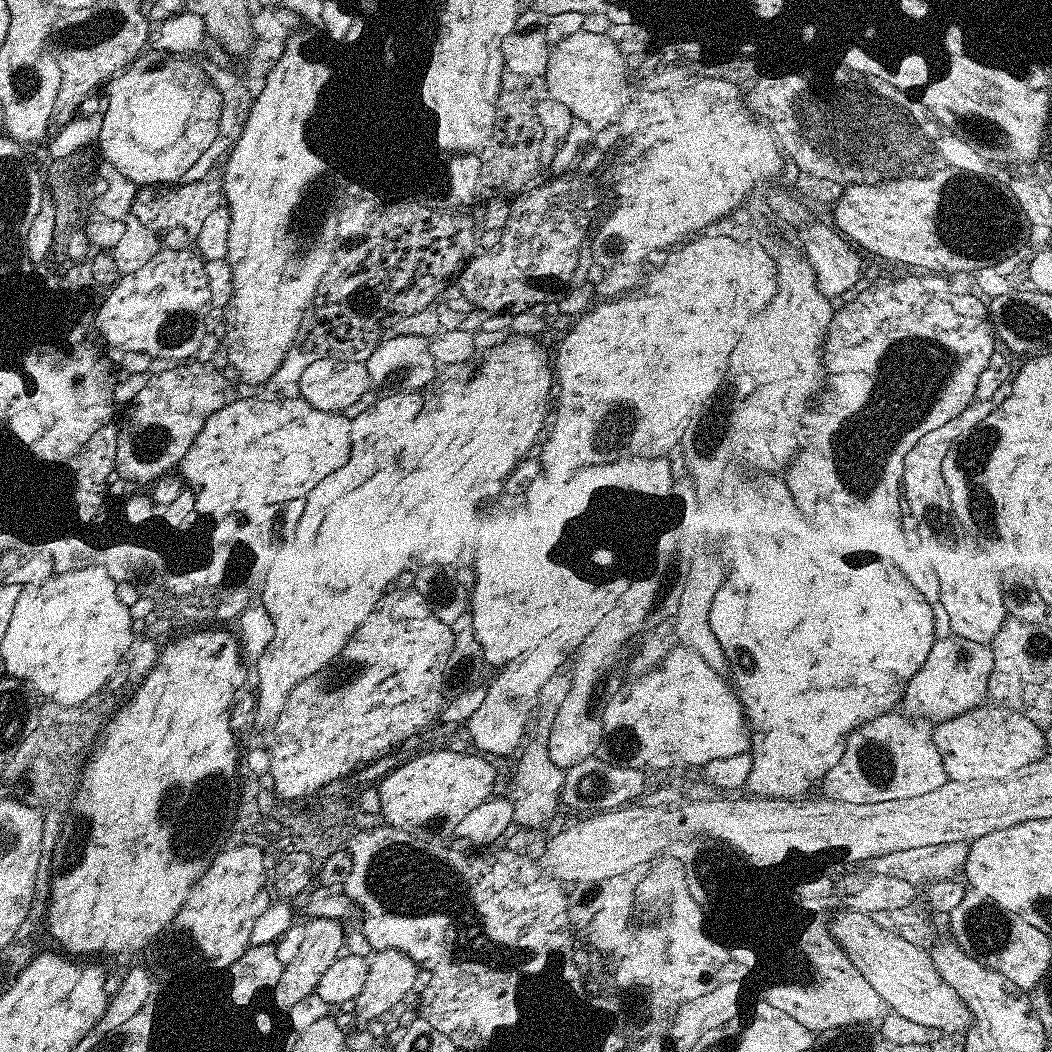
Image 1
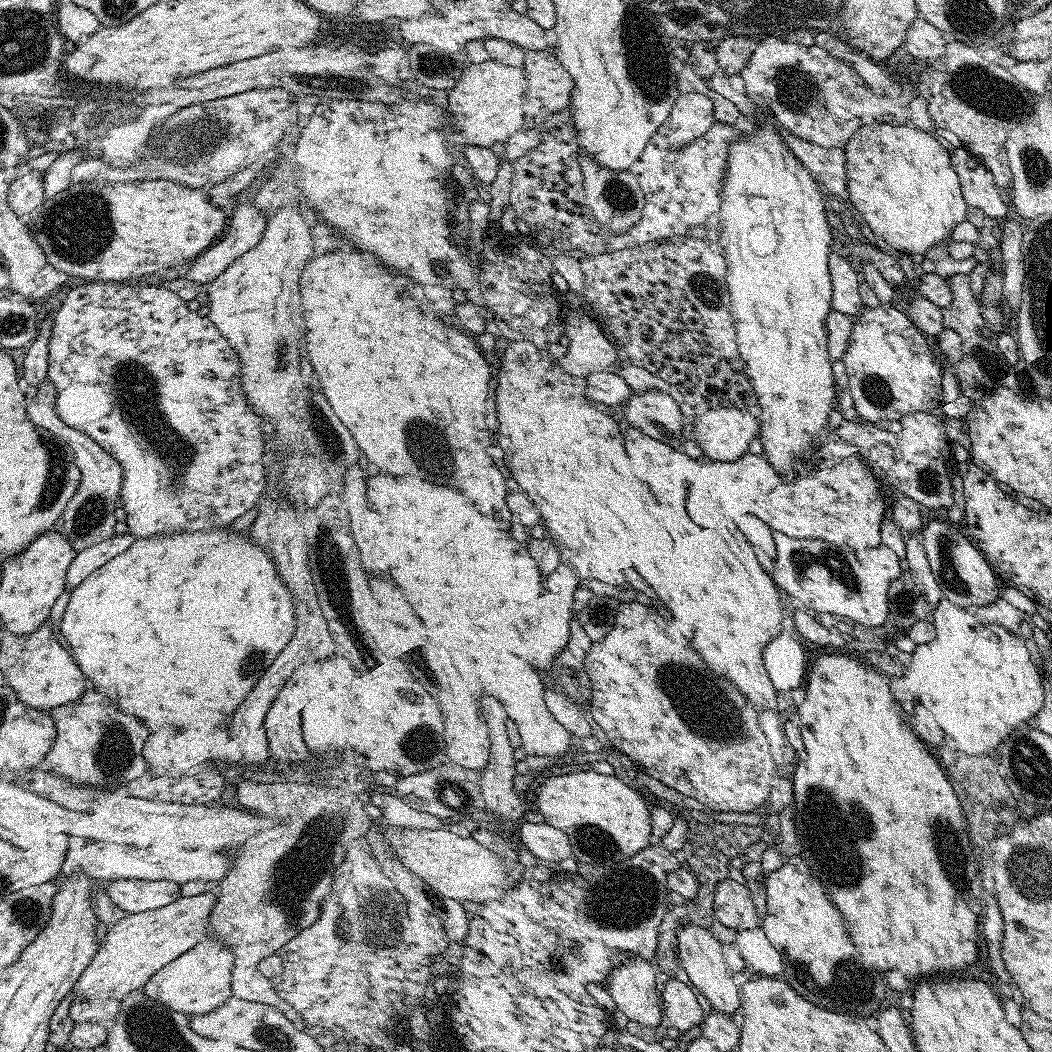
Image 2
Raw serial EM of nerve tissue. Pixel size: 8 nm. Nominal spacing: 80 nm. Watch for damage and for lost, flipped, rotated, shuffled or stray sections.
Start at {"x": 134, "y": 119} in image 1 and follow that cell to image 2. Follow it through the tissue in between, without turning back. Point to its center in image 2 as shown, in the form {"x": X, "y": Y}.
{"x": 899, "y": 179}

